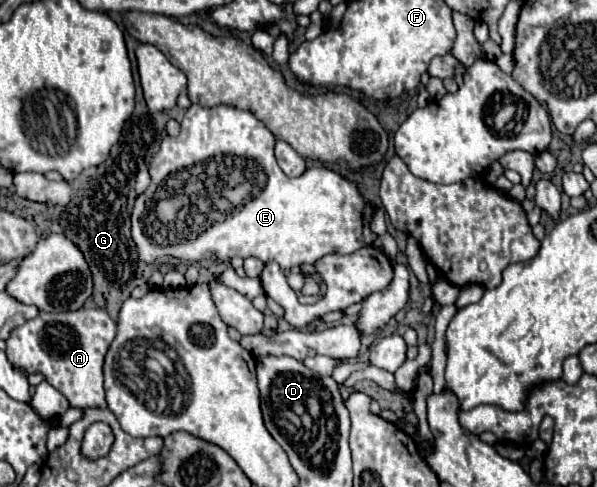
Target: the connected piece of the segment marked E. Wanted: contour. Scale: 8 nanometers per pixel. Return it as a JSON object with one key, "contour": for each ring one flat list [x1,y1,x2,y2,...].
{"contour":[[190,106,180,122,180,134,176,138,166,136,162,140,162,146,158,150,158,154,152,158,150,162,150,176,152,182,146,188,146,192,138,194,134,204,132,204,132,216,130,216,130,232,132,232,132,242,136,244,138,250,138,258,144,262,154,262,162,256,174,256,182,262,200,262,208,258,218,258,218,260,230,260,234,256,240,258,248,258,254,256,258,260,266,262,278,262,280,270,292,268,292,266,300,266,300,264,314,264,318,258,322,258,324,254,352,254,356,252,360,246,370,246,374,242,374,234,370,230,370,222,374,216,374,208,360,196,358,188,354,184,350,184,348,180,344,180,340,174,328,170,328,168,310,168,306,170,302,176,298,178,288,178,274,156,274,144,276,138,272,136,272,132,252,114,252,112,244,112,238,110,234,106,216,106,216,108,202,108,202,106]]}

